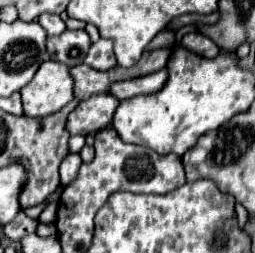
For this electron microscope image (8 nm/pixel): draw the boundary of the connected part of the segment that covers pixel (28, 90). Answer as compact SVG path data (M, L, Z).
M46 60L34 74L32 82L20 90L24 114L32 118L42 118L62 110L74 98L74 82L70 68Z

